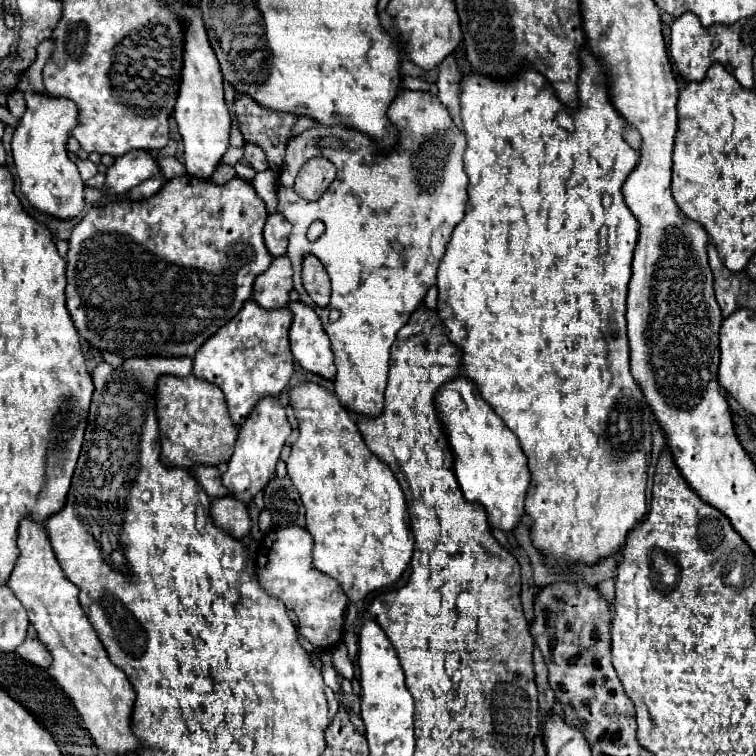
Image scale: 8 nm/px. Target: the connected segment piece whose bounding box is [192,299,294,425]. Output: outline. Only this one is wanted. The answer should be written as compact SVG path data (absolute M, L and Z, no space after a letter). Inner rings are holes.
M248 301L244 311L220 327L194 357L194 375L218 385L226 397L228 413L236 425L242 425L256 403L264 397L278 397L290 383L294 373L294 357L290 353L288 329L292 313L288 309L266 311L256 301Z

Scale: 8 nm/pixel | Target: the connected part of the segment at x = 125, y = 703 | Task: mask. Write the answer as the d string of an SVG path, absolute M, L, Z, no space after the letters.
M32 517L20 521L18 549L20 555L8 579L8 587L28 611L28 619L36 627L40 641L54 657L52 665L48 667L50 677L60 683L60 687L72 699L82 717L82 725L88 729L98 747L114 755L134 751L138 747L138 741L130 731L134 689L124 671L120 671L108 659L104 645L80 607L78 587L64 577L42 523L34 521Z

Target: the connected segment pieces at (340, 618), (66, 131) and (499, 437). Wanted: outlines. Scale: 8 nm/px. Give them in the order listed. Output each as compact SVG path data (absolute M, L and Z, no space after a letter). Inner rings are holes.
M284 527L270 531L264 537L262 551L256 559L256 573L262 589L296 613L300 633L314 647L332 649L338 641L342 641L348 595L344 595L344 589L332 577L316 571L312 563L312 535L306 529Z
M26 73L20 75L20 85L24 85L22 93L26 99L26 113L20 119L12 139L12 155L20 177L20 189L38 211L50 213L60 219L74 219L84 207L84 181L78 173L78 167L68 157L66 143L72 129L80 123L80 113L68 99L50 97L48 93L30 89Z
M466 377L446 383L436 395L436 407L448 433L454 453L454 473L468 501L480 503L494 529L514 531L524 515L524 499L530 485L530 471L520 443L492 407L478 395L476 385Z

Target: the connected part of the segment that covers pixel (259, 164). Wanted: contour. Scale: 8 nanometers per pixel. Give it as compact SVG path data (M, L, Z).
M244 143L244 159L250 163L250 167L254 167L256 171L266 171L268 169L268 161L266 161L266 153L252 143Z

